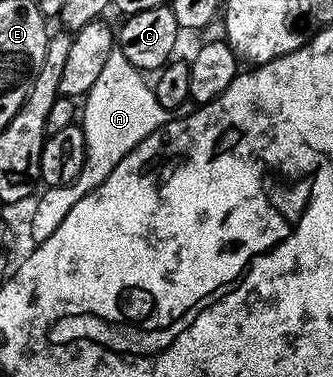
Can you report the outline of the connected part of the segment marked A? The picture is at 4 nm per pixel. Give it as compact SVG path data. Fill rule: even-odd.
M113 50L110 58L106 58L106 66L102 66L102 74L90 86L87 96L82 100L82 127L86 138L86 162L82 174L74 178L66 186L57 188L45 187L40 197L37 195L36 209L32 212L32 236L33 241L39 242L50 238L66 214L90 190L102 186L106 178L110 178L110 170L130 154L130 150L137 148L147 136L158 131L163 124L170 119L169 109L163 108L154 94L152 84L144 81L145 73L135 68L119 50ZM84 116L84 120L83 120Z

